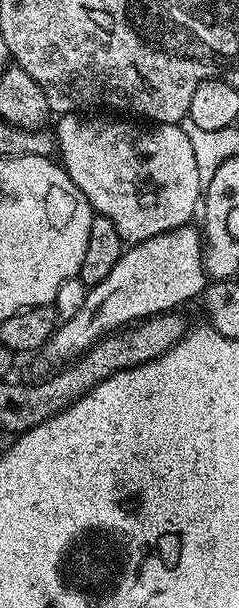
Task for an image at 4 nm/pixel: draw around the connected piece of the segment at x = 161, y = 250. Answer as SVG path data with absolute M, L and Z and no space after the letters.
M193 225L177 227L174 231L166 231L164 235L156 235L150 239L142 239L134 242L130 249L122 250L121 259L93 287L85 292L85 300L79 308L79 313L75 317L64 320L69 331L77 331L77 339L88 348L94 341L110 334L114 329L124 328L134 321L144 321L151 315L160 315L166 311L180 308L180 303L185 303L188 299L195 300L202 294L207 286L207 276L205 274L205 264L203 262L203 235L197 231Z

